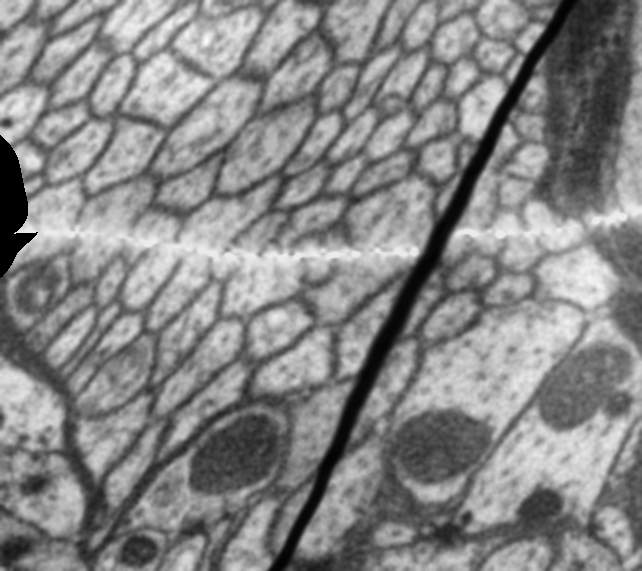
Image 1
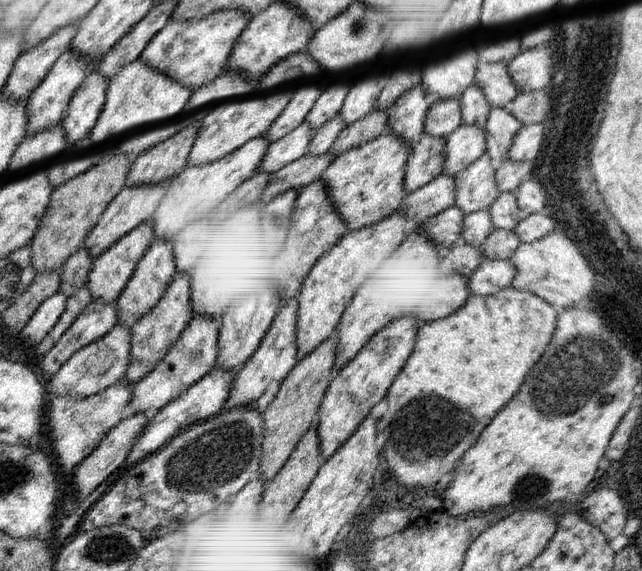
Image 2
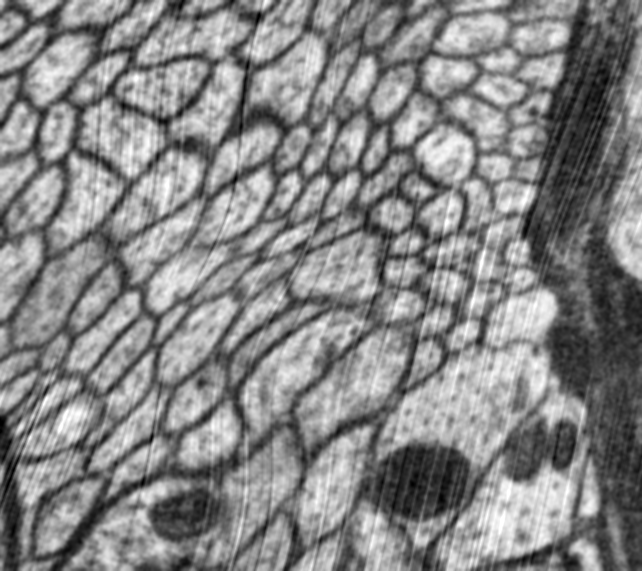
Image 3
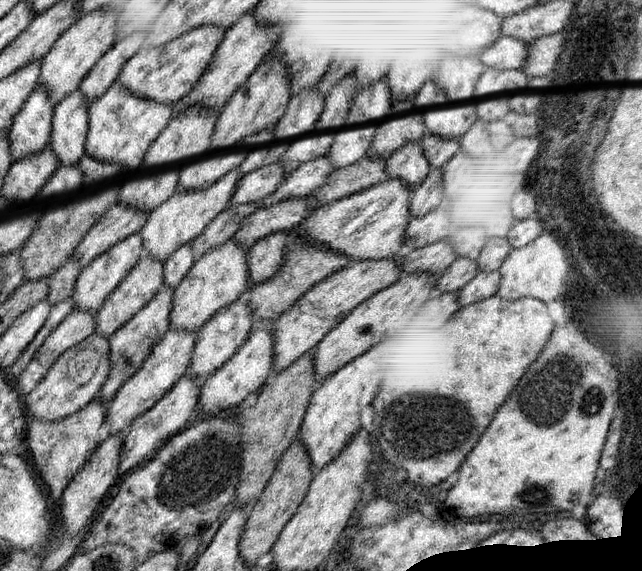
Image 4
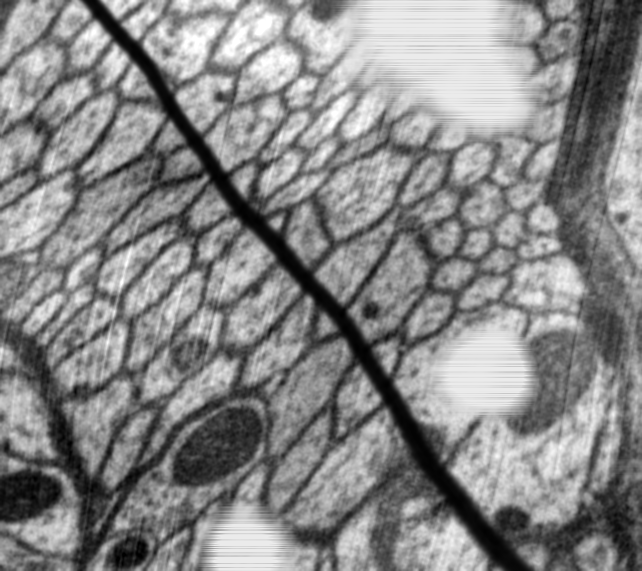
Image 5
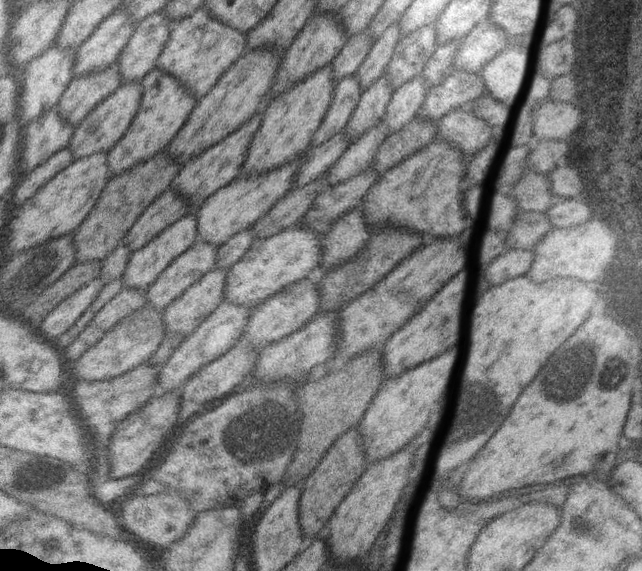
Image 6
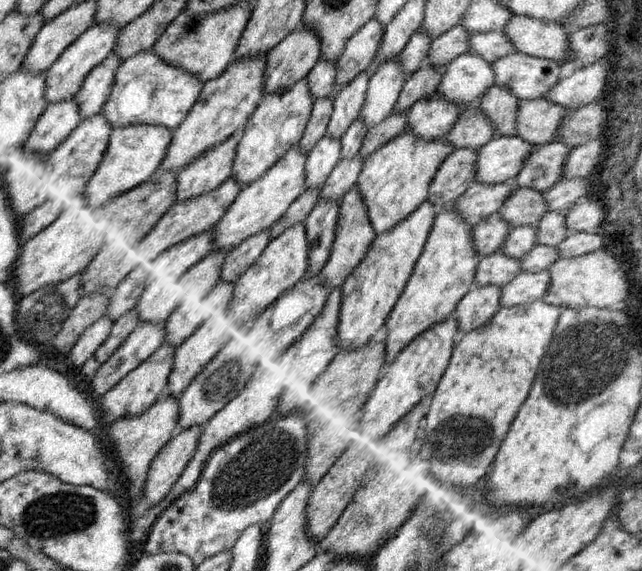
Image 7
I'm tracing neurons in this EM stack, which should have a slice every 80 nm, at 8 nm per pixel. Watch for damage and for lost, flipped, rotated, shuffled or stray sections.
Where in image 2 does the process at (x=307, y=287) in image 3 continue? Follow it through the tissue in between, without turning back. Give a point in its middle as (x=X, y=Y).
(x=366, y=186)

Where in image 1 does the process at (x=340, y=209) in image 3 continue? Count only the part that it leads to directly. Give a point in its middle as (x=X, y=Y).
(x=390, y=134)

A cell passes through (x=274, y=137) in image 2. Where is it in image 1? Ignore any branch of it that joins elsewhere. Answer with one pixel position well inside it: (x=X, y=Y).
(x=325, y=131)

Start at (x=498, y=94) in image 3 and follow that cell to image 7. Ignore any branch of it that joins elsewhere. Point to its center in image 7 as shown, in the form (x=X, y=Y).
(x=529, y=77)

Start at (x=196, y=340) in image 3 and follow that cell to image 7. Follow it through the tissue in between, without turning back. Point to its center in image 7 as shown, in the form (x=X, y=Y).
(x=285, y=261)

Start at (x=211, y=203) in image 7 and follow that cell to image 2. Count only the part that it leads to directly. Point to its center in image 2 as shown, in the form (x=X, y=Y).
(x=133, y=206)

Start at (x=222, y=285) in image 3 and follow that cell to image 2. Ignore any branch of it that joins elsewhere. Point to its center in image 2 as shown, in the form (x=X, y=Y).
(x=248, y=193)

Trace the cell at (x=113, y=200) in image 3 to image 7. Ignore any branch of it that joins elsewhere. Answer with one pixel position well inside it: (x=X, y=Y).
(x=135, y=150)

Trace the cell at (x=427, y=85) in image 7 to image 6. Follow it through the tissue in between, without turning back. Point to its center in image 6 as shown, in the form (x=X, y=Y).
(x=465, y=86)

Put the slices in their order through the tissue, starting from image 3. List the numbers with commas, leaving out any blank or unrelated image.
3, 6, 4, 1, 2, 5, 7

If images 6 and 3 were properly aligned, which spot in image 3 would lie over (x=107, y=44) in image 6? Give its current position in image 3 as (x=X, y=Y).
(x=24, y=124)

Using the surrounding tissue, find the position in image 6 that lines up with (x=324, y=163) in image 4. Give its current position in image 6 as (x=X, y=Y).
(x=387, y=117)

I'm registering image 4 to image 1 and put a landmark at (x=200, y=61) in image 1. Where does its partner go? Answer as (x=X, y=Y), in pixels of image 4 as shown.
(x=160, y=82)

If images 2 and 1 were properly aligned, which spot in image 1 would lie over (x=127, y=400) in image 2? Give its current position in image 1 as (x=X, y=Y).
(x=156, y=399)

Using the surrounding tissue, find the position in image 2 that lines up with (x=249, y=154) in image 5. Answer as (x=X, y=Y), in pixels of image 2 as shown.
(x=268, y=119)

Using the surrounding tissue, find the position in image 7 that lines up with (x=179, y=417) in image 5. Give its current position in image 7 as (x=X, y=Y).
(x=212, y=448)

